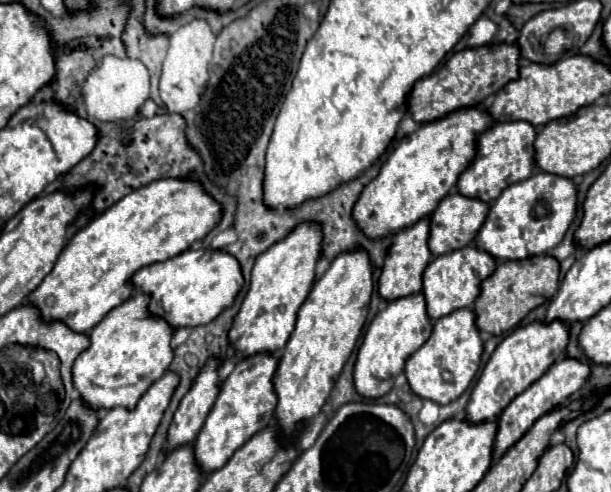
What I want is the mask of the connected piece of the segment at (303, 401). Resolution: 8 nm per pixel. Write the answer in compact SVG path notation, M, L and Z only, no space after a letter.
M362 246L340 252L324 276L314 282L306 302L298 310L296 328L288 338L274 376L278 396L276 418L284 434L290 434L300 422L308 424L330 396L336 378L350 358L366 324L368 304L374 292L372 274L374 264Z

